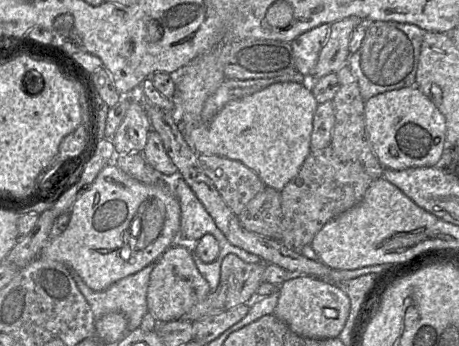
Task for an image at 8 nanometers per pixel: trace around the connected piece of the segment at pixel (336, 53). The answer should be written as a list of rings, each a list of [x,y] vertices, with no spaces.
[[[351,16],[333,22],[329,35],[323,44],[315,68],[313,79],[318,79],[329,73],[336,73],[340,68],[348,65],[349,41],[354,28],[363,21]]]

